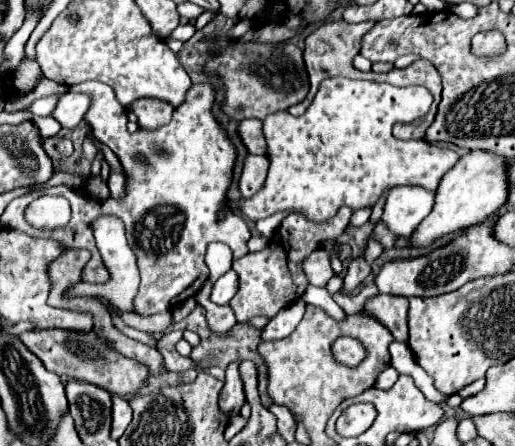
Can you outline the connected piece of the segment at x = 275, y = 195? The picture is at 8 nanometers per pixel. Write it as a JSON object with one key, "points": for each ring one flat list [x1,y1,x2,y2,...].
{"points":[[327,78,321,82,313,104,303,116,291,116,289,112,275,112,263,120,263,136,267,140,267,156,271,160,269,174,263,188,251,196,237,202,239,212,249,220,269,218,277,212,297,212,315,224,329,222,341,206,353,210,373,208,377,200,395,186,421,186,425,190,435,190,441,176,453,168,459,154,451,148,435,146,425,140,399,140,393,136,393,124,406,124,414,121,401,121,406,116,411,120,427,114,433,96,423,86,397,88,391,84,377,84,365,80,349,78]]}

